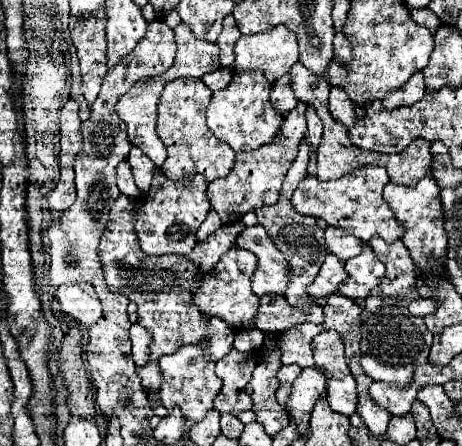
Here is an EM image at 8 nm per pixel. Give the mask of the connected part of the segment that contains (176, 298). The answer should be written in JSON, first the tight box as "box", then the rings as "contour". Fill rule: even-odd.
{"box":[99,195,235,397],"contour":[[[119,195],[113,209],[109,211],[107,229],[99,241],[99,259],[103,263],[105,283],[113,293],[125,295],[139,309],[139,323],[151,333],[149,343],[149,361],[143,367],[137,367],[137,375],[141,377],[143,391],[153,397],[161,389],[163,373],[159,369],[159,357],[165,353],[175,353],[183,345],[201,345],[205,343],[205,355],[211,361],[219,361],[233,349],[235,331],[227,329],[223,321],[215,317],[203,317],[197,307],[193,307],[195,289],[203,283],[203,273],[199,267],[179,255],[163,255],[151,257],[139,249],[137,233],[135,233],[135,213],[141,205],[141,199]]]}

